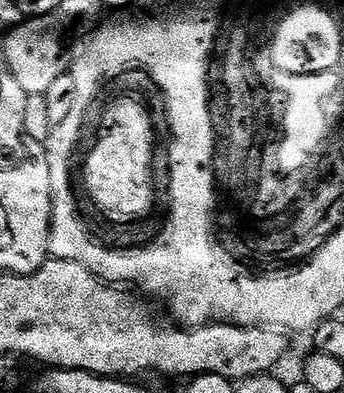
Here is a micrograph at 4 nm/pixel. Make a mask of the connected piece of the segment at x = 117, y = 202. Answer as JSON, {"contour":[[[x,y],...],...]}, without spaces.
{"contour":[[[133,96],[111,101],[109,112],[105,133],[85,160],[85,188],[107,219],[129,224],[143,219],[153,208],[153,120]]]}

